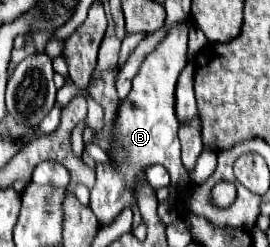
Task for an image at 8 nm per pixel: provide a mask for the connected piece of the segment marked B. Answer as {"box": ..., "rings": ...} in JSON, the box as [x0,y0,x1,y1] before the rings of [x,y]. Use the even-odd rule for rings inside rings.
{"box":[90,21,192,225],"rings":[[[180,21],[172,25],[168,35],[148,53],[132,79],[132,91],[126,101],[120,103],[118,121],[116,121],[116,145],[110,165],[96,165],[96,183],[90,191],[90,209],[102,225],[114,221],[124,207],[134,201],[136,175],[138,169],[160,163],[172,177],[172,187],[178,191],[192,185],[188,173],[182,169],[180,161],[180,141],[178,141],[178,121],[174,113],[174,91],[180,71],[186,67],[186,47],[188,47],[188,25]]]}

